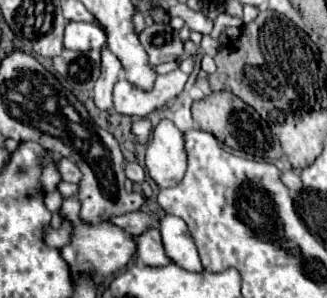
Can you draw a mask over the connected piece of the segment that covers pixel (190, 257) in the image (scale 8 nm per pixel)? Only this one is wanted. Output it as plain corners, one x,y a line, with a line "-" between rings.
166,215
162,219
160,231
162,231
164,249
166,249
168,257
176,265
180,265
186,271
196,271
196,273
204,271
202,265
200,265
200,257
198,257
196,245
194,245
194,241
190,237
188,225
180,217

